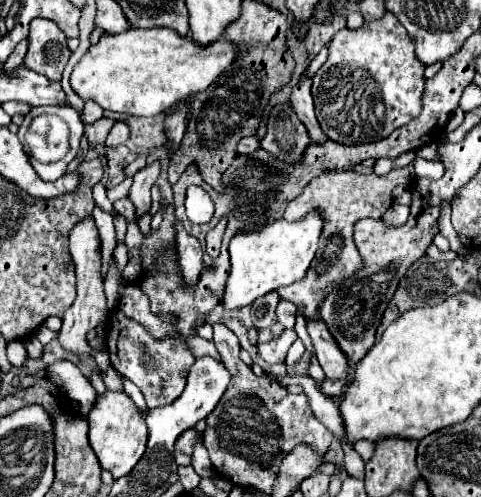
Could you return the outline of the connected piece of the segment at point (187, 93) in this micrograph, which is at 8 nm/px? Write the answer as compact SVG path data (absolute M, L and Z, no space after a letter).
M154 27L154 29L130 29L124 35L110 35L104 33L96 45L88 49L88 53L80 59L74 67L70 83L72 89L84 99L94 99L100 103L102 109L124 113L130 117L152 117L162 111L172 109L176 103L184 103L188 97L196 95L198 91L206 91L220 73L232 67L238 59L238 47L226 39L216 39L214 43L200 45L190 35L182 37L174 29L168 27Z

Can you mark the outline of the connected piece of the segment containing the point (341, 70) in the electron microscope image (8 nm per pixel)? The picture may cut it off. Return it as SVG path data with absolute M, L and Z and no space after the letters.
M386 13L378 21L364 23L364 27L356 31L340 29L330 41L330 55L314 75L312 85L316 117L320 121L322 131L328 139L334 139L344 145L356 145L384 139L394 129L408 125L422 111L422 97L426 85L424 69L426 65L416 57L412 39L408 37L404 25L392 13Z

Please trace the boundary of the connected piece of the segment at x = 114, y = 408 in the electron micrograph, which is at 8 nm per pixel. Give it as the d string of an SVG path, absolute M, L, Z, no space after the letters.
M112 391L98 395L92 411L88 413L88 423L90 423L90 445L102 469L108 469L114 475L114 479L128 475L128 471L132 471L132 467L144 455L148 441L148 427L144 415L134 405L130 395L112 393Z

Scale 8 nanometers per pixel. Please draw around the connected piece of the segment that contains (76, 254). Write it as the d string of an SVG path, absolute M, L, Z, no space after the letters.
M86 217L82 219L78 225L74 225L74 229L70 231L70 255L76 267L76 289L78 289L78 297L72 303L72 307L64 313L62 317L62 329L58 333L58 339L62 343L62 347L70 353L76 355L92 356L101 371L106 371L110 365L110 357L107 351L94 352L88 345L86 333L94 327L98 327L100 323L106 321L108 317L108 301L106 301L106 293L104 293L104 277L102 277L102 243L100 243L100 233L98 227L94 223L94 217Z

